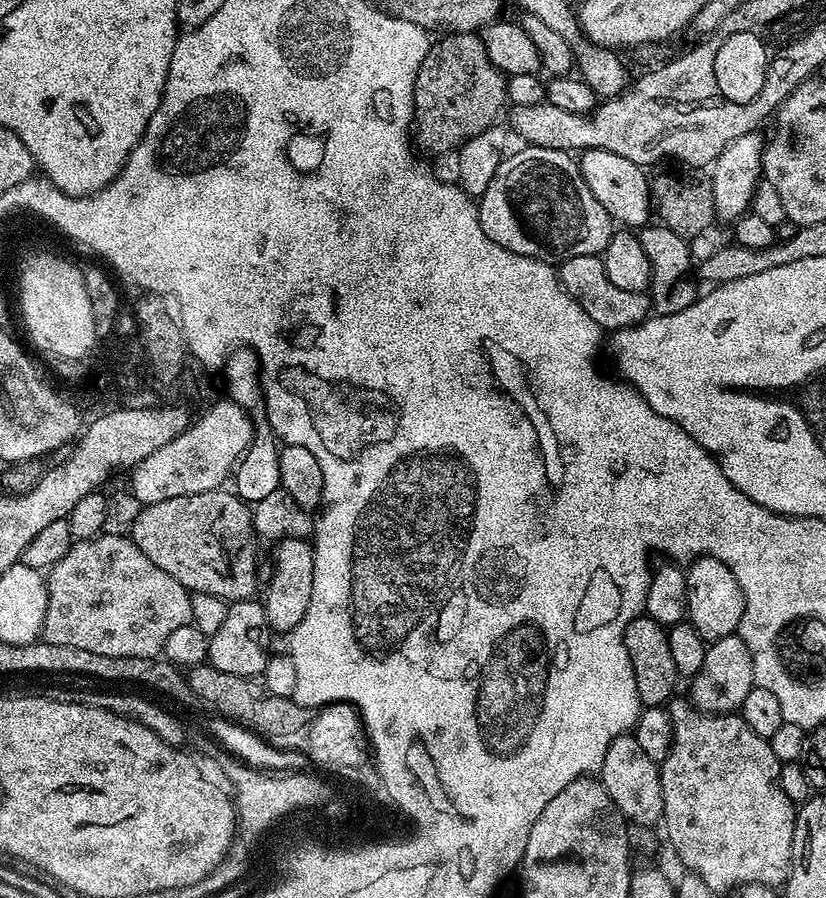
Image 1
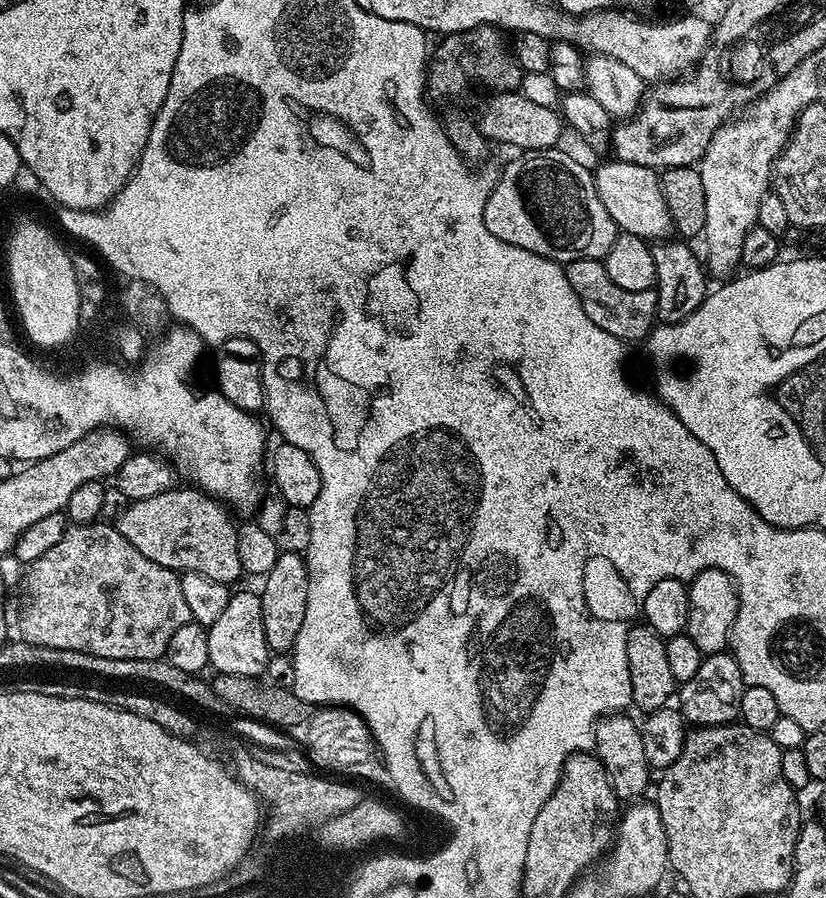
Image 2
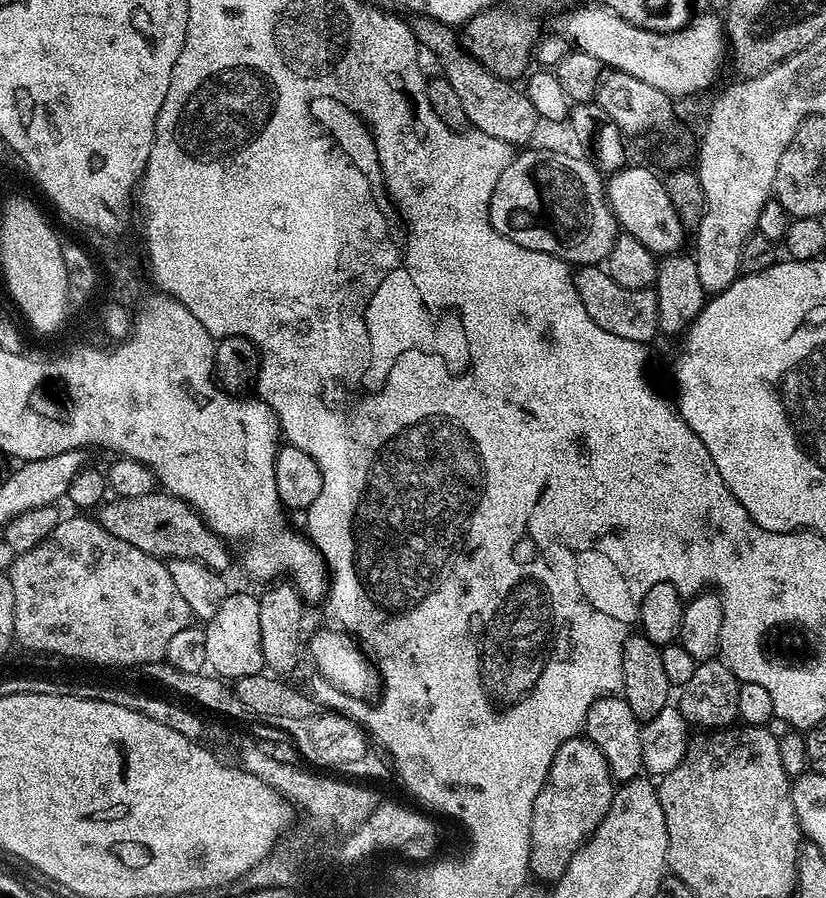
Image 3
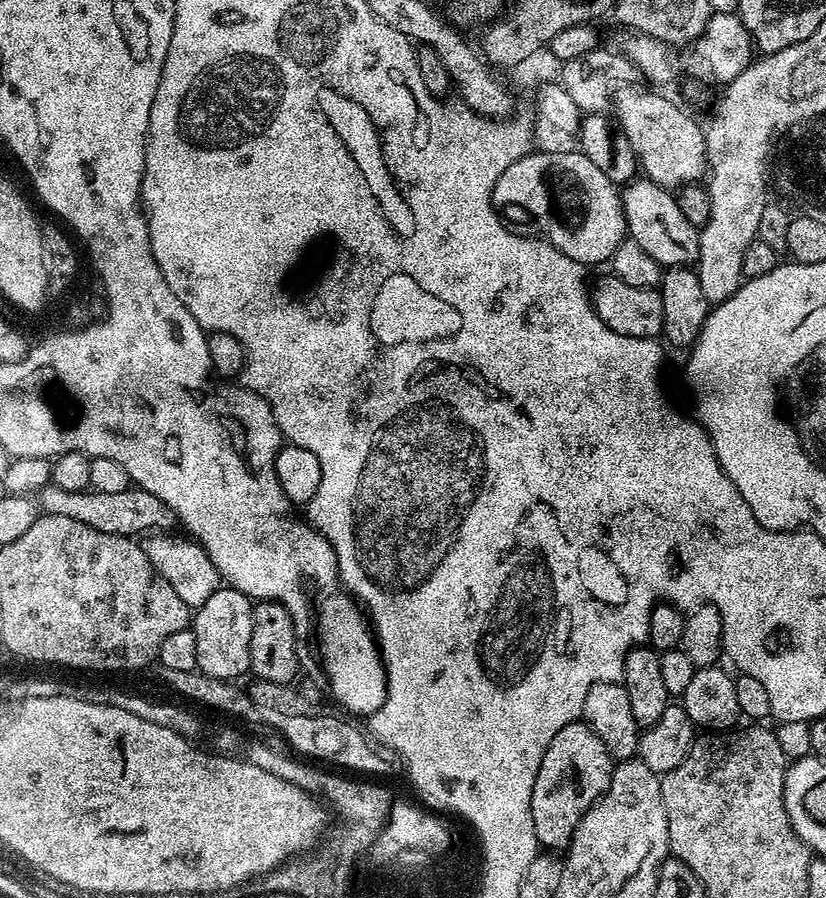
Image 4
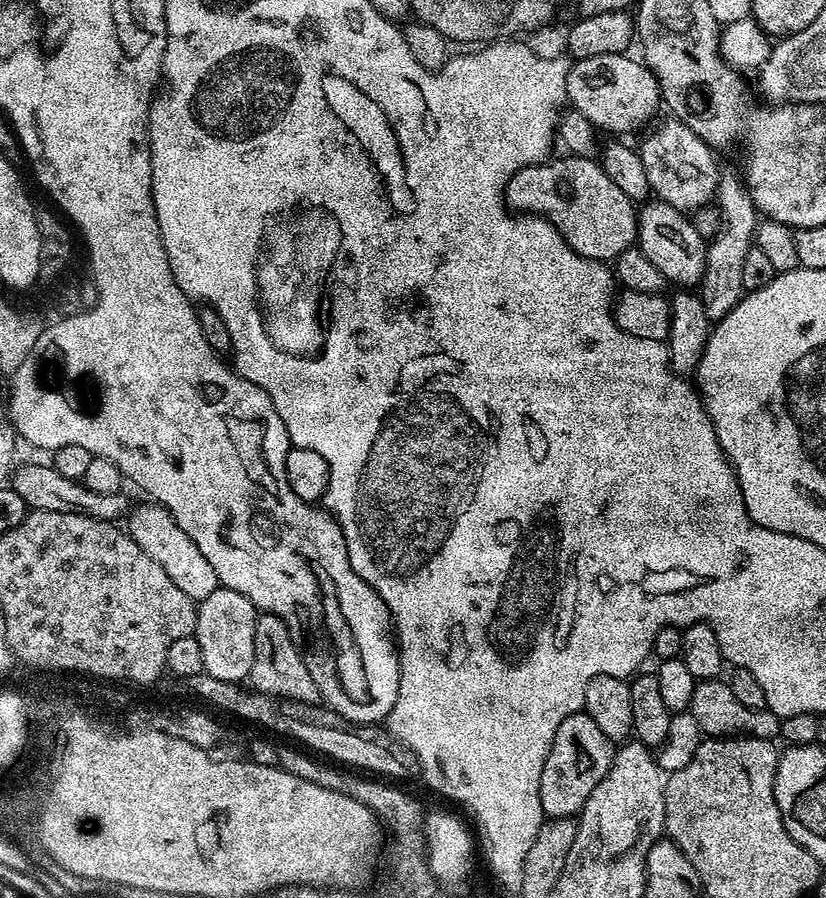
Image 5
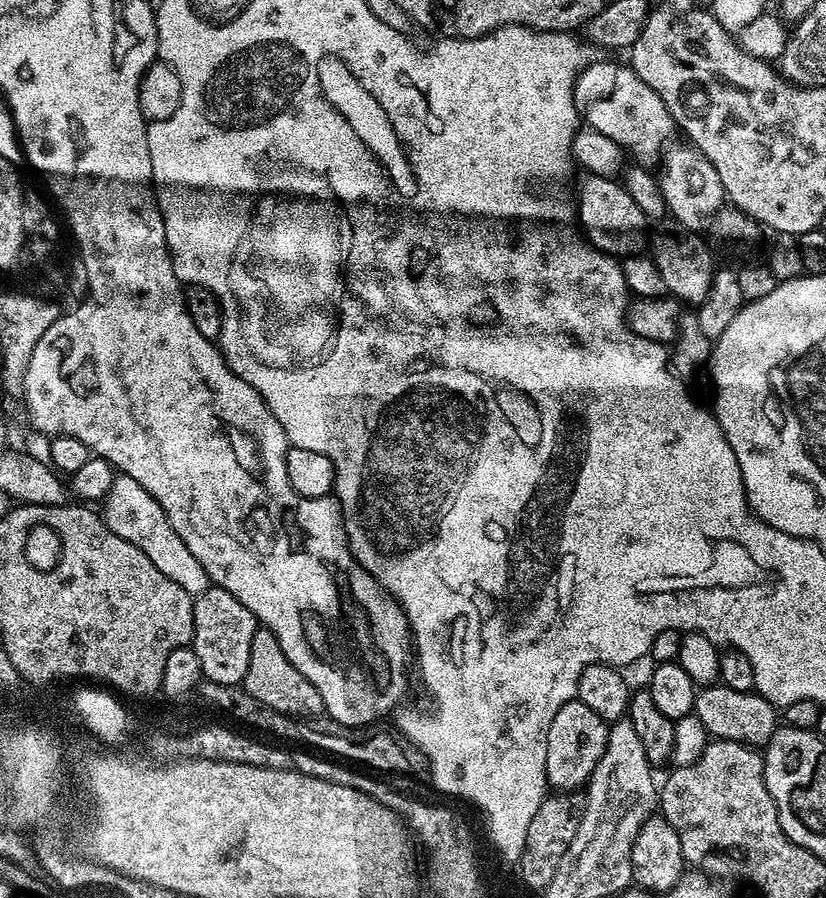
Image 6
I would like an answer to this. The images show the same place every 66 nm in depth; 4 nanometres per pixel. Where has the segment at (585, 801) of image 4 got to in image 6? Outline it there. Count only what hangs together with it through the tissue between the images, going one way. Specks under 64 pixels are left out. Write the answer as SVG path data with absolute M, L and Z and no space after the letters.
M578 698L566 702L566 706L562 706L562 710L558 710L558 714L554 714L554 722L550 722L550 730L546 734L546 778L549 789L560 794L572 794L577 791L575 788L583 789L587 785L607 748L610 724L609 721L604 720L607 719L601 713L586 706Z

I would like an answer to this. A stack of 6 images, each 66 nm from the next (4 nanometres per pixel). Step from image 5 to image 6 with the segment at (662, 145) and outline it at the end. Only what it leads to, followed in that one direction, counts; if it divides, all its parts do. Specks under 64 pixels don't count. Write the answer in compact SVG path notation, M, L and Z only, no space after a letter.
M688 142L676 143L669 143L664 149L662 163L658 168L664 206L681 229L700 234L709 227L712 216L719 208L725 207L722 178L718 178L718 170L714 170L710 158L706 158L706 154L702 154L700 149L693 148Z

